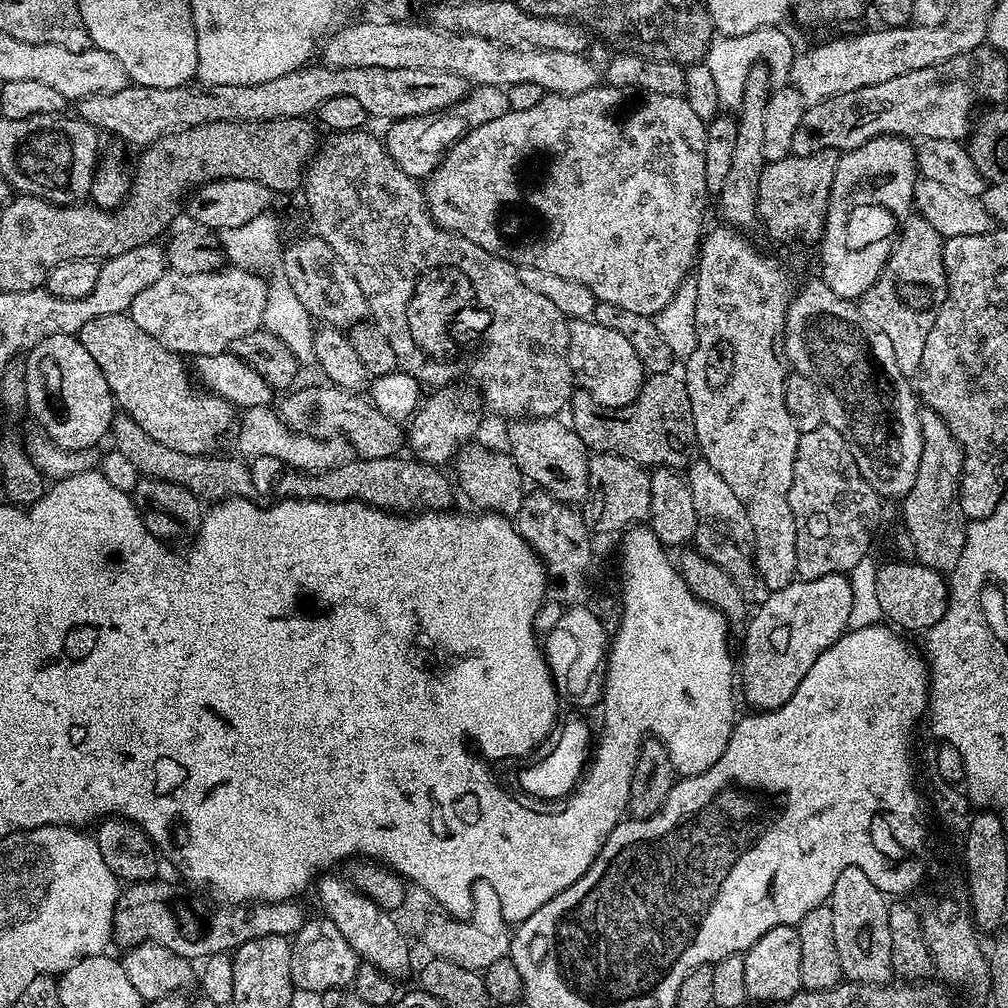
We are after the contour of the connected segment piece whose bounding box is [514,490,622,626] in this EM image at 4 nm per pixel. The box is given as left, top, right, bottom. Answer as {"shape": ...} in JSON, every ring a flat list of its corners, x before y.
{"shape":[[532,490,527,493,519,512,514,517,514,527,532,551,539,556,549,581,560,584,569,605,590,605,593,612,608,626,619,625,622,604,616,600,592,602,592,580,588,571,592,568,592,540,584,517,571,504,555,500,549,492]]}

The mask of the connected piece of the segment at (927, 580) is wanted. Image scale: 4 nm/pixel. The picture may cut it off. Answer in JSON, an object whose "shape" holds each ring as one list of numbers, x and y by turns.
{"shape":[[917,562,893,563,882,565,876,572,876,604,889,625,905,633,923,634,946,614,949,581,934,569]]}

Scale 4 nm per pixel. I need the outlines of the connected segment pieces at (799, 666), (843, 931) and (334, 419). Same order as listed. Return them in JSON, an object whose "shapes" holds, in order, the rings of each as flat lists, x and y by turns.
{"shapes":[[[847,575,813,580,799,578,777,592,768,592,743,629,744,653,738,656,738,680,744,683,744,700,756,712,773,712,798,690,806,670,850,628,850,610,856,596]],[[846,866,838,874,830,907,834,914,834,946,838,946,838,962,845,981,886,985,893,979,889,903,889,897,858,866]],[[323,386,289,391,280,400,278,415,285,424,305,434,335,434,350,445,351,451,361,460,395,456,402,448,402,428,395,420,382,414,371,400,355,391]]]}

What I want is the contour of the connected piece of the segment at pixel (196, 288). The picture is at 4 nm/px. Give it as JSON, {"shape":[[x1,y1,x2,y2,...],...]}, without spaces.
{"shape":[[237,266,202,274,165,271,158,282,134,298,130,315,150,338,184,358,227,352,234,338,250,334,263,322,267,283,263,275]]}

